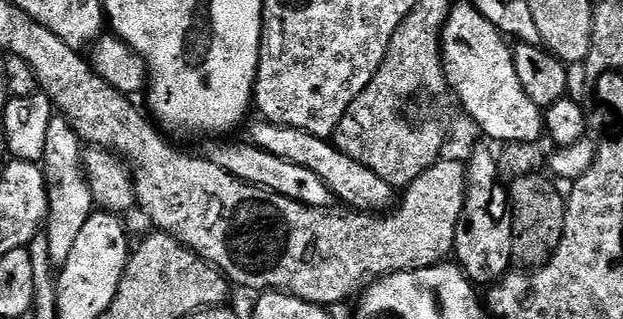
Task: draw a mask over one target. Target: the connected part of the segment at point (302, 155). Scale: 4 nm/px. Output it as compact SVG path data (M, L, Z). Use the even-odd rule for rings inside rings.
M259 120L250 128L249 139L257 148L262 148L284 161L293 162L312 170L332 190L337 201L346 203L349 209L357 211L382 212L389 209L395 201L396 190L378 174L355 159L350 158L323 137L308 134L298 128L283 128L267 120Z

